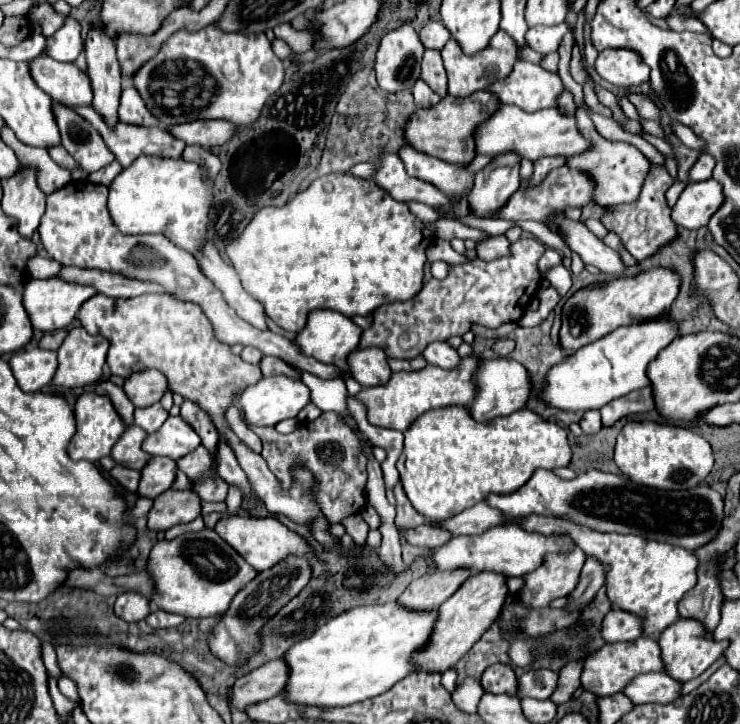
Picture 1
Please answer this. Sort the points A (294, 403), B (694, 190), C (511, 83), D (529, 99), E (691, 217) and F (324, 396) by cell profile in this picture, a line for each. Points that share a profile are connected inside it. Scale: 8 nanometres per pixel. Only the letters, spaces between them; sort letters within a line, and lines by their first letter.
A
B E
C D
F

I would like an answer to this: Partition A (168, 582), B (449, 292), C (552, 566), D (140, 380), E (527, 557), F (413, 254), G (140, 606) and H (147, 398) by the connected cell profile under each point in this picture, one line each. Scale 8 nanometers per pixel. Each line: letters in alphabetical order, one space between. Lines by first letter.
A
B
C
D H
E
F
G

